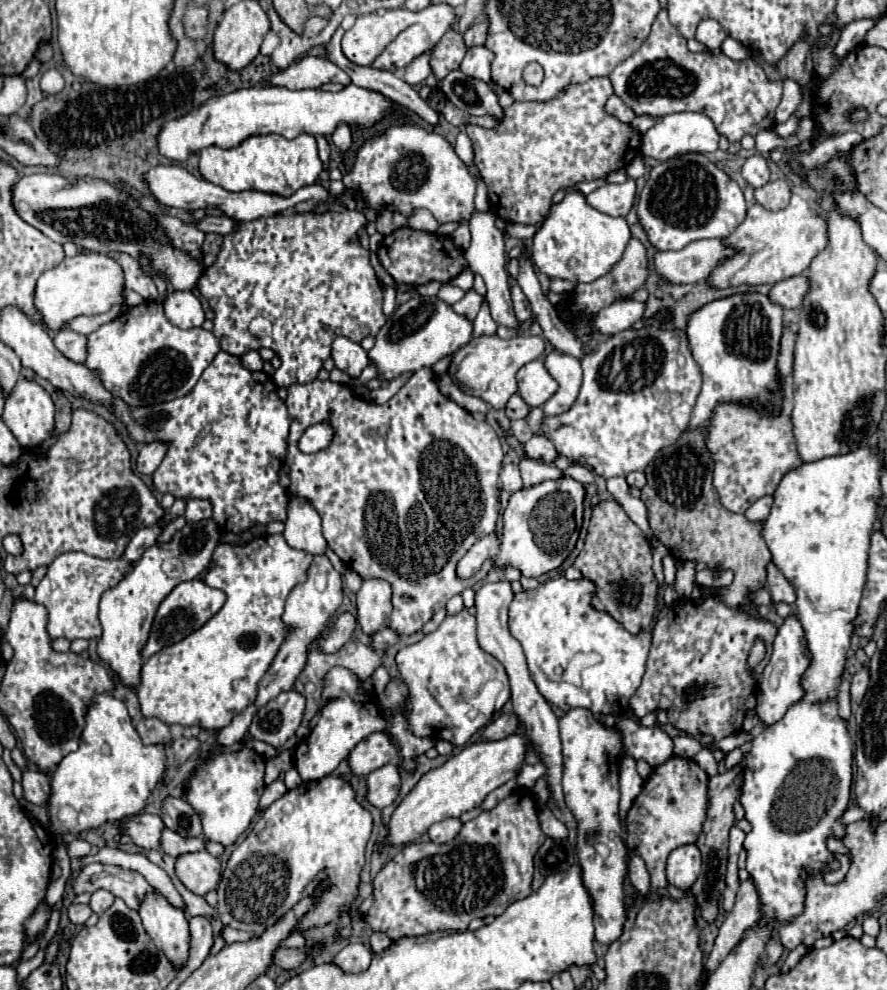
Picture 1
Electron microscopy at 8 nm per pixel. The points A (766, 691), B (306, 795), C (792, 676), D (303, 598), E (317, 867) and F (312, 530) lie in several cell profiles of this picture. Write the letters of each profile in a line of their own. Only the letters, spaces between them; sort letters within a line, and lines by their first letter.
A C
B E
D
F

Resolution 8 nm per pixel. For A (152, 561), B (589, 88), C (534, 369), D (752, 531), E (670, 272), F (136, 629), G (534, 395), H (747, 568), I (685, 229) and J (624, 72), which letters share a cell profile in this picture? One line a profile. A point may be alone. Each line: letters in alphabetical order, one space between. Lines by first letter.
A F
B
C G
D H
E
I
J

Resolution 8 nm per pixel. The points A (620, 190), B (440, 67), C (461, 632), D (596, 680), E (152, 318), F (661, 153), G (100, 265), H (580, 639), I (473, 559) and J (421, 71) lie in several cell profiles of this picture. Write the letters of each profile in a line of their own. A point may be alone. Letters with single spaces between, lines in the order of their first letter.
A
B
C
D H
E
F
G
I
J

